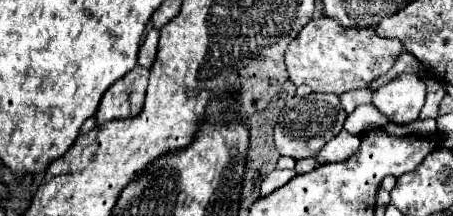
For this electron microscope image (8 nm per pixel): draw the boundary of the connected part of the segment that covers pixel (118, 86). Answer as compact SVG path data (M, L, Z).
M141 65L129 71L123 79L115 81L99 103L99 109L95 113L97 125L103 125L113 119L137 117L143 111L147 81L149 81L149 69Z

